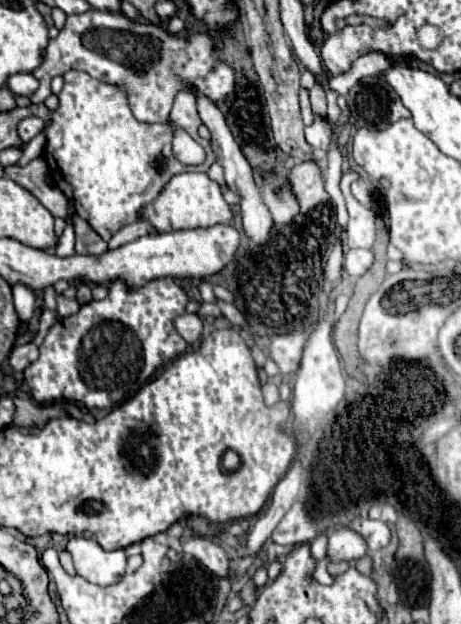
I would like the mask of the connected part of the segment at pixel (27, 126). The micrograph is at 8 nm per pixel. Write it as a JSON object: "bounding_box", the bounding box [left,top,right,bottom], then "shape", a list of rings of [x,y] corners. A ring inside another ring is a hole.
{"bounding_box":[17,116,43,144],"shape":[[[35,116],[25,118],[25,120],[19,122],[19,128],[17,128],[17,130],[19,130],[21,142],[27,144],[31,138],[35,138],[35,136],[43,130],[43,120],[41,120],[41,118],[35,118]]]}

